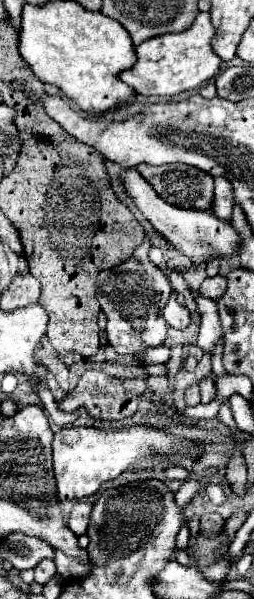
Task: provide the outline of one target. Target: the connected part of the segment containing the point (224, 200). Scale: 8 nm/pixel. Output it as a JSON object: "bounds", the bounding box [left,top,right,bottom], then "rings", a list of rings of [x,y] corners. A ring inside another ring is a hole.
{"bounds":[212,176,234,220],"rings":[[[218,176],[214,178],[216,186],[214,186],[214,204],[212,204],[212,212],[220,218],[220,220],[230,220],[232,216],[232,206],[234,206],[234,188],[232,184]]]}

